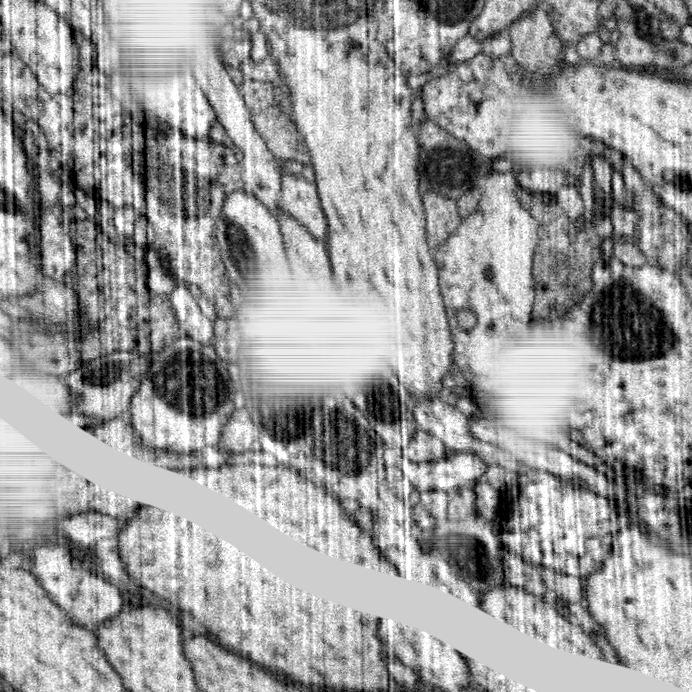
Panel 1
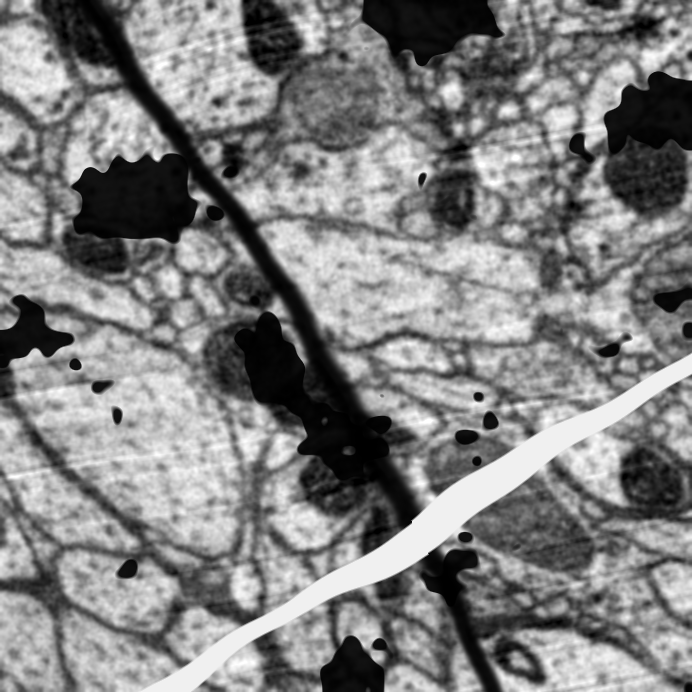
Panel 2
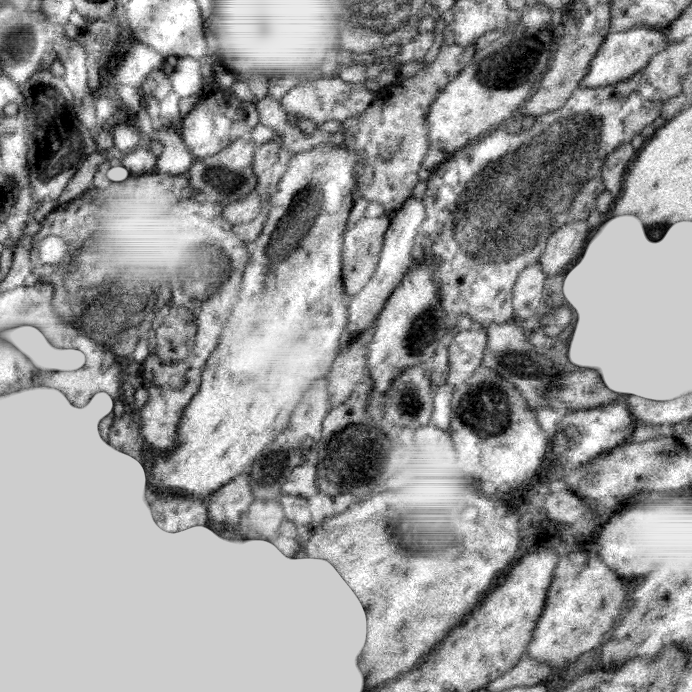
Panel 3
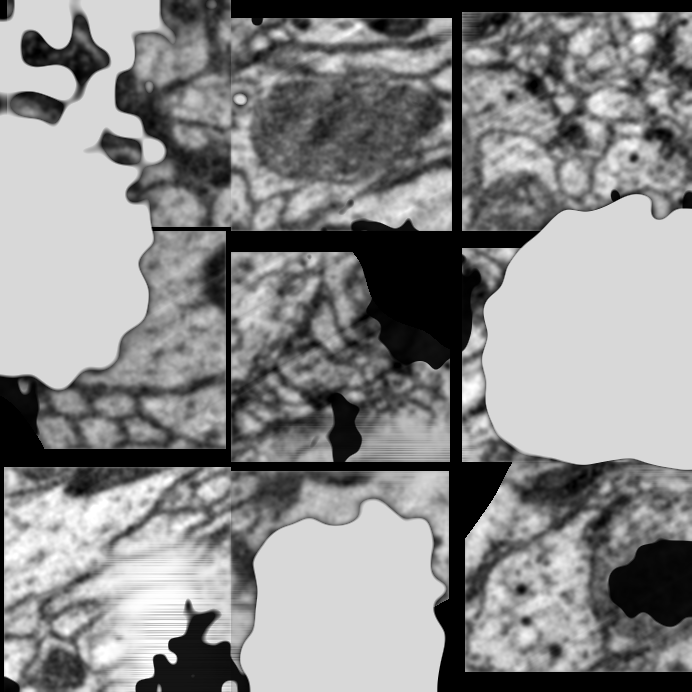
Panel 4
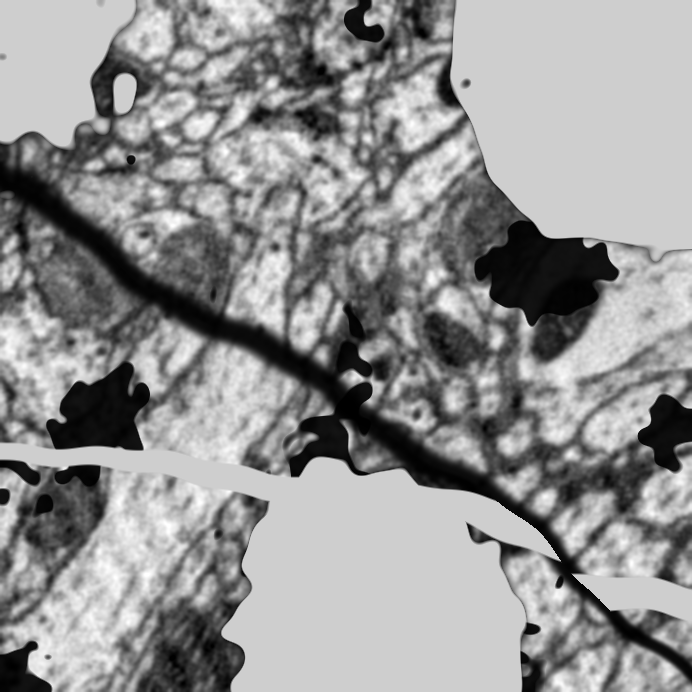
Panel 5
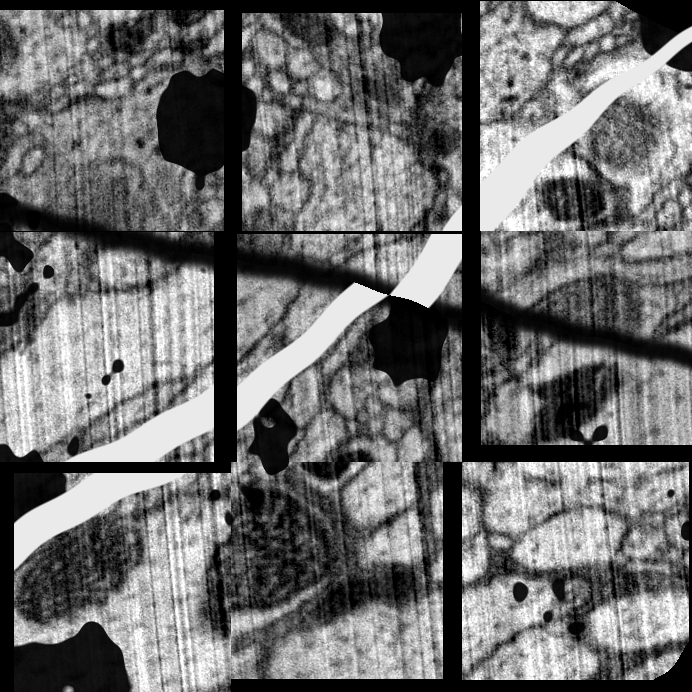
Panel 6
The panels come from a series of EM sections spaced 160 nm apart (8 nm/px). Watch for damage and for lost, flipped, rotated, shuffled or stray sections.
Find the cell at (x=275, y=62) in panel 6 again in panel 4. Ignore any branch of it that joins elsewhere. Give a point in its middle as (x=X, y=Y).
(x=581, y=44)

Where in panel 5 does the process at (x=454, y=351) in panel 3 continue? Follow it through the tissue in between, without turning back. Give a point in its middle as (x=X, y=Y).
(x=409, y=399)

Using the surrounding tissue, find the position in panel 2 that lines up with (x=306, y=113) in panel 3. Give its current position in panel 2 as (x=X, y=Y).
(x=541, y=257)

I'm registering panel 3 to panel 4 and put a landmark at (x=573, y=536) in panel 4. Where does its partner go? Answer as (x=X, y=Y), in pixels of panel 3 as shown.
(x=4, y=303)

